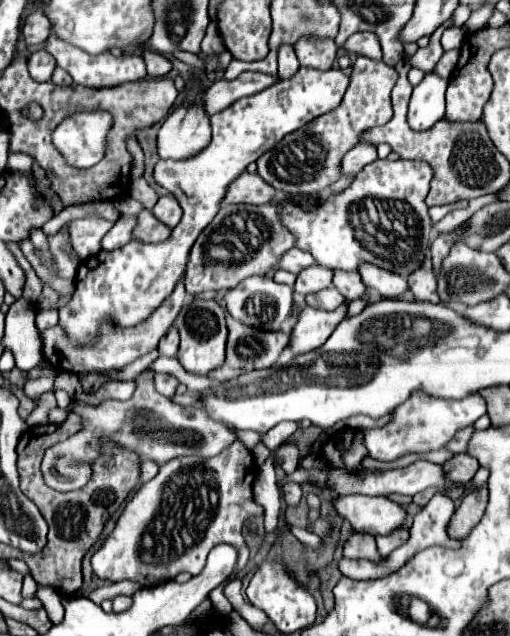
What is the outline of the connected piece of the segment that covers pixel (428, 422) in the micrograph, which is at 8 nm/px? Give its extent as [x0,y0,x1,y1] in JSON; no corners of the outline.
[363,392,487,462]

